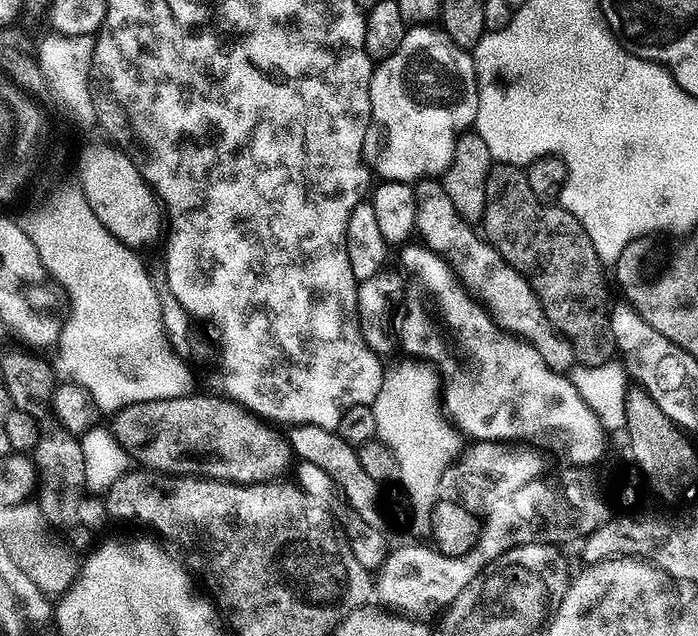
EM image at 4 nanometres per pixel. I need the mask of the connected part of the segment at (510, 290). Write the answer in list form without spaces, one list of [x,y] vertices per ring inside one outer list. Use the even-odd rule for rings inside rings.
[[[436,178],[415,181],[414,198],[415,235],[424,239],[421,240],[423,247],[437,252],[452,267],[460,283],[488,309],[488,315],[505,332],[511,332],[513,336],[519,336],[527,344],[534,346],[534,350],[542,354],[542,362],[546,362],[550,370],[567,373],[576,364],[576,355],[570,342],[557,332],[550,318],[546,318],[546,310],[542,310],[542,302],[538,302],[526,278],[518,274],[514,266],[505,262],[502,254],[498,254],[498,250],[473,225],[464,220],[458,210],[454,210],[454,202],[450,202],[450,194],[446,194],[443,183]]]

